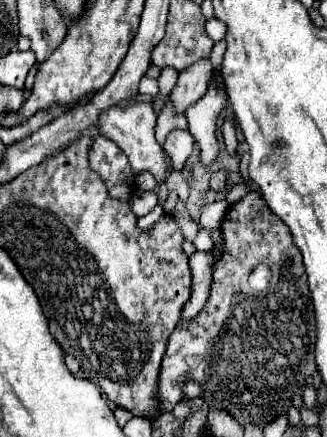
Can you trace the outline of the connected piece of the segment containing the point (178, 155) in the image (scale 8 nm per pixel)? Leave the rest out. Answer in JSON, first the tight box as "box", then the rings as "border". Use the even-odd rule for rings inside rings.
{"box":[164,130,194,172],"border":[[[172,130],[166,136],[164,150],[168,152],[168,156],[174,164],[174,172],[182,172],[186,166],[186,160],[190,158],[190,154],[194,150],[194,138],[188,130]]]}

